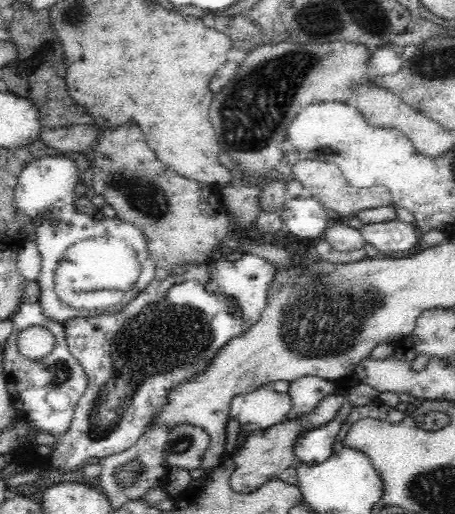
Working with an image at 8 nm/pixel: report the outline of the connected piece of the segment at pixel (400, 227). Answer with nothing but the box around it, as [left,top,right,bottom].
[358,219,421,256]

